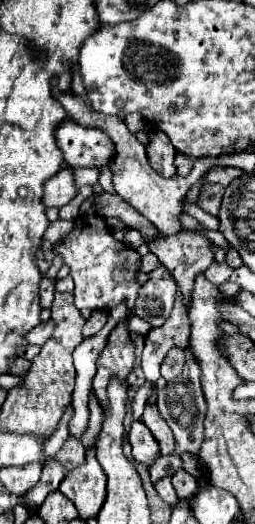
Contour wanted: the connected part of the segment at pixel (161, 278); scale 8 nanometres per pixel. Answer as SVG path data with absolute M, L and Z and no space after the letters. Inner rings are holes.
M159 265L155 271L149 273L147 283L139 289L139 299L135 301L135 311L131 311L131 315L149 321L153 327L159 327L169 317L175 295L177 281L167 271L167 267Z

